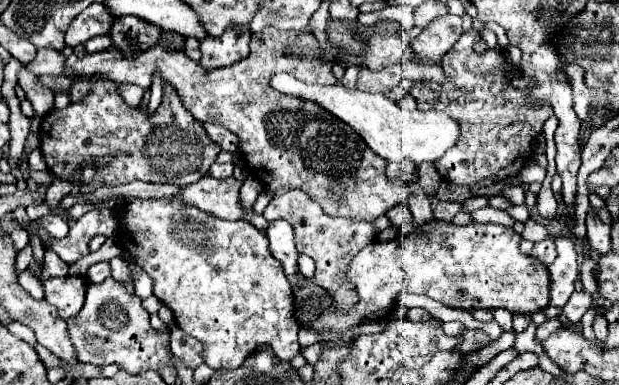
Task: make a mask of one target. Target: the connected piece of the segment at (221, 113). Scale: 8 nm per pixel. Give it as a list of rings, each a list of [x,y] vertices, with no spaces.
[[[309,30],[303,34],[297,32],[293,36],[289,32],[281,32],[279,36],[251,34],[251,54],[229,68],[217,68],[213,72],[205,72],[181,50],[167,52],[167,48],[161,44],[141,52],[139,56],[133,56],[131,60],[119,56],[115,48],[107,48],[95,54],[73,54],[67,58],[65,72],[61,76],[39,76],[39,80],[51,90],[69,90],[73,78],[67,76],[67,70],[73,70],[75,76],[91,78],[93,74],[101,74],[101,78],[137,84],[143,90],[149,90],[153,74],[159,72],[163,80],[167,80],[177,90],[183,106],[199,122],[219,124],[239,136],[239,148],[243,150],[245,160],[267,190],[285,194],[293,188],[301,188],[329,216],[373,222],[391,206],[405,202],[405,198],[409,198],[409,188],[401,182],[387,180],[387,162],[371,152],[361,136],[343,124],[343,120],[331,116],[331,112],[311,104],[309,100],[283,96],[269,86],[271,76],[279,72],[289,72],[303,82],[337,82],[331,72],[333,64],[323,64],[323,60],[307,60],[307,56],[287,56],[287,44],[319,48],[315,36]]]

